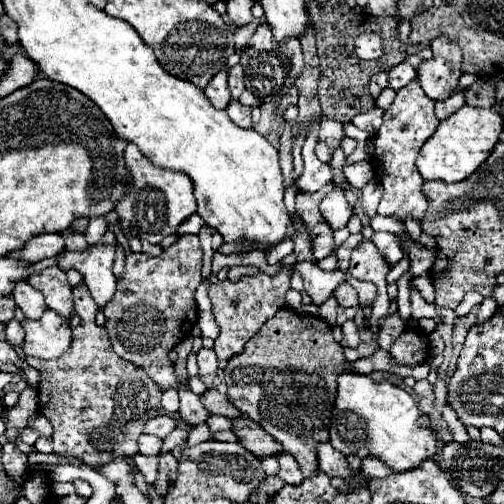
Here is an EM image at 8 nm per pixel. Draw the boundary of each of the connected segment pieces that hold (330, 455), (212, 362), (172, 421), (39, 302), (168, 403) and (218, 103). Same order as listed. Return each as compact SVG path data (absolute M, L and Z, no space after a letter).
M318 442L316 444L316 454L318 454L318 470L328 474L330 478L334 478L334 476L350 478L350 476L354 476L348 470L346 458L342 454L338 454L338 450L334 450L330 446L330 442Z
M202 348L198 352L198 372L200 372L200 376L210 376L216 368L218 368L218 358L216 358L214 350Z
M156 416L150 422L146 422L144 434L154 434L164 440L176 428L176 424L178 424L178 418L174 416Z
M18 282L18 286L14 288L14 300L16 300L16 306L24 312L24 316L28 320L38 320L42 318L44 310L46 310L46 304L44 304L44 298L38 290L34 290L28 282Z
M174 388L166 390L164 392L164 398L162 398L162 408L166 410L168 414L174 414L179 409L179 396L178 392Z
M220 70L204 90L206 98L214 108L226 108L230 102L230 90L228 90L228 74L226 70Z

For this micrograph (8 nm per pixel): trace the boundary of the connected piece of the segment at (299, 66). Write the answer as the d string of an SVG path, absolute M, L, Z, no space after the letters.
M262 22L254 36L250 38L246 50L242 50L240 64L244 68L244 78L246 78L246 88L260 96L260 98L276 98L288 94L288 90L294 86L296 78L304 70L304 54L300 46L300 38L288 38L286 42L278 42L266 22Z

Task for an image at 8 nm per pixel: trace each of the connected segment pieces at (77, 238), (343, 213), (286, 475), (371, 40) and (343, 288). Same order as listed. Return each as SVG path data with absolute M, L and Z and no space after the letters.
M66 230L64 234L66 234L66 250L70 250L70 252L74 252L74 250L86 252L88 250L88 242L86 242L84 234L70 234L70 230Z
M334 188L332 192L328 192L328 196L320 202L320 212L326 218L326 222L330 224L332 230L340 230L346 226L346 222L352 216L352 206L346 202L344 198L344 190Z
M280 452L280 454L276 454L276 460L280 462L278 476L280 476L284 482L288 482L288 484L298 484L298 482L302 482L304 476L302 476L302 472L300 472L300 468L298 468L298 464L296 464L296 460L294 460L292 454Z
M364 33L355 42L355 54L364 60L376 60L382 56L382 41L375 33Z
M340 282L334 290L334 296L338 300L340 306L348 308L348 306L356 306L358 304L358 296L356 296L356 290L348 284L348 282Z

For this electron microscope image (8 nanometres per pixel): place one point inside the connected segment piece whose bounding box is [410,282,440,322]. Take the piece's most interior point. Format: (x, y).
(420, 308)

